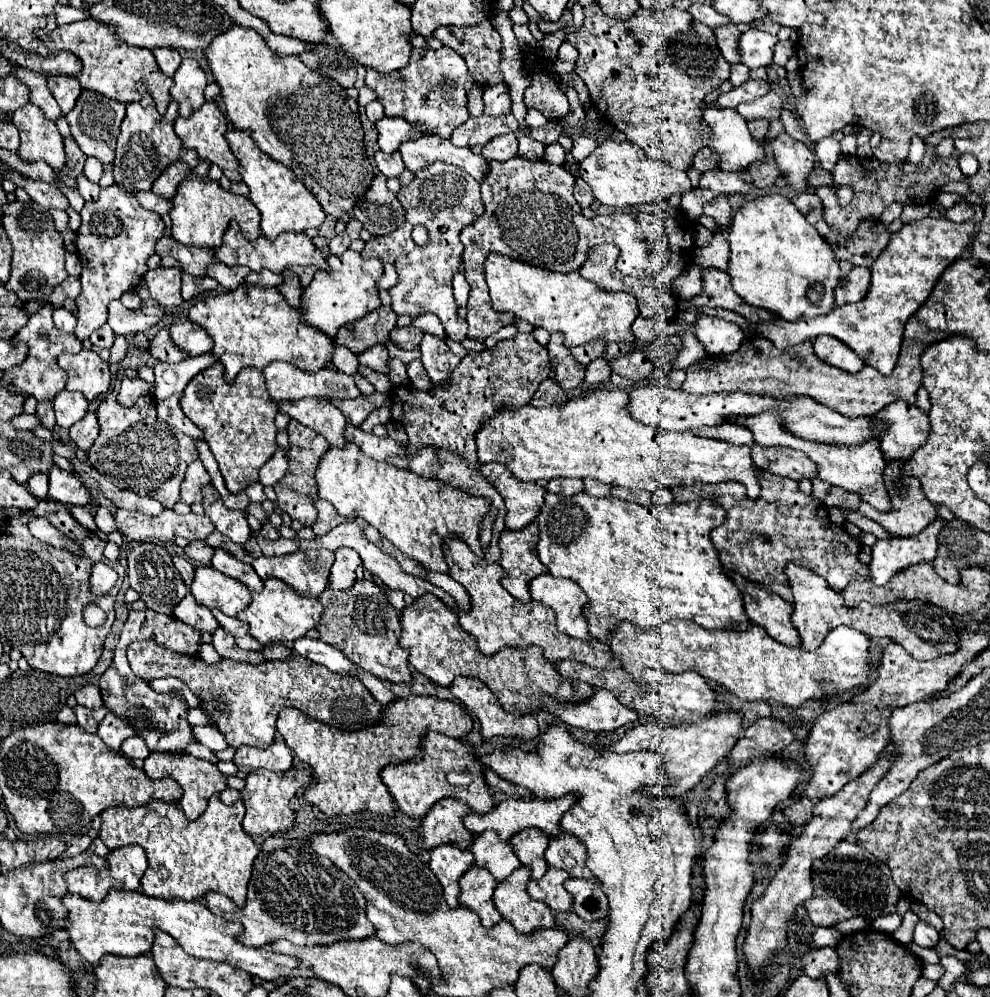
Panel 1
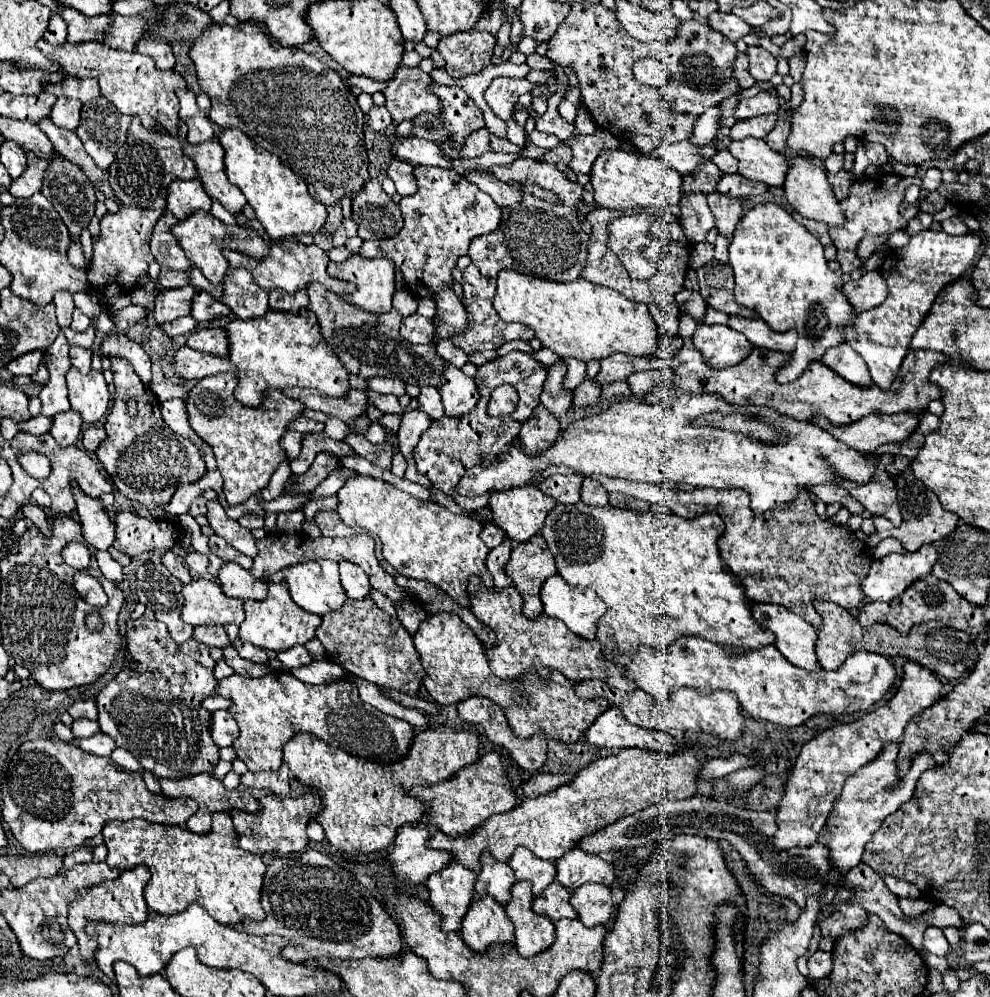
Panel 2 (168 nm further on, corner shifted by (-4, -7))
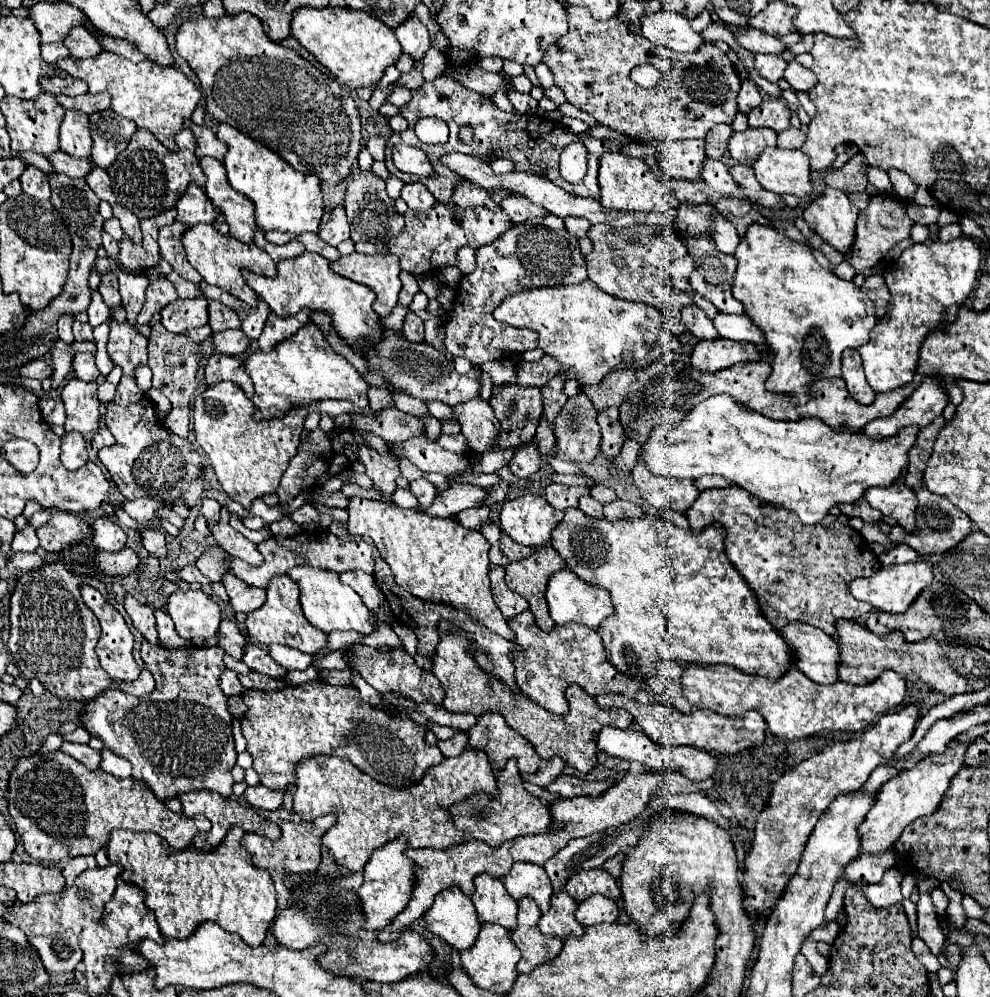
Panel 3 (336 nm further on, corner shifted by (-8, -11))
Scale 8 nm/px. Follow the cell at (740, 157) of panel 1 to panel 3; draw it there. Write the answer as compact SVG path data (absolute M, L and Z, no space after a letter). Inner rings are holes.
M772 147L760 155L760 159L752 165L758 183L778 195L790 193L798 197L806 197L814 193L810 181L808 155L800 149L778 149Z

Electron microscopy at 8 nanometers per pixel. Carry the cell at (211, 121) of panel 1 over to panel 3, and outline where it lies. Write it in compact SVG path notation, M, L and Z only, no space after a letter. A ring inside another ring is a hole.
M204 157L200 161L200 167L206 175L204 191L208 199L222 211L226 217L226 223L230 227L230 235L246 245L254 243L254 231L258 229L254 219L254 203L232 189L232 185L226 179L226 169L220 161L212 157Z

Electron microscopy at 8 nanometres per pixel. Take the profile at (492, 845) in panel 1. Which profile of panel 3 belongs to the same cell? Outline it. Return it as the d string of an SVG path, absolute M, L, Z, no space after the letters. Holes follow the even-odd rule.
M478 875L474 879L476 891L472 893L472 903L476 907L480 923L496 923L508 931L516 929L516 901L504 891L504 883L500 879L492 879L490 875Z

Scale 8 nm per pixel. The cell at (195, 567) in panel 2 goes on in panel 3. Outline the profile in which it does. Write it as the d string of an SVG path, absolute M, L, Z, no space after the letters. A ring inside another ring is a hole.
M186 565L182 571L178 571L176 573L178 575L178 579L182 579L182 581L186 581L186 583L190 583L190 585L210 585L210 581L208 581L208 577L204 577L200 571L198 571L198 567L196 565Z

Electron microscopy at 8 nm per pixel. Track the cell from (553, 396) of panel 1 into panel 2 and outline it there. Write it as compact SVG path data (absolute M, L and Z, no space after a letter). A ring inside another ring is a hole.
M538 405L530 419L524 423L518 439L524 443L524 451L536 453L538 449L544 449L550 443L554 443L558 431L560 431L558 417L544 405Z

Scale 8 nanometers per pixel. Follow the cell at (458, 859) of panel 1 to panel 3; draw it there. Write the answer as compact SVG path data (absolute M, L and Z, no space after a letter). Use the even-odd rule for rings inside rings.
M448 887L436 895L432 907L424 913L424 921L432 935L440 937L456 951L472 947L480 931L476 909L470 897L458 887Z

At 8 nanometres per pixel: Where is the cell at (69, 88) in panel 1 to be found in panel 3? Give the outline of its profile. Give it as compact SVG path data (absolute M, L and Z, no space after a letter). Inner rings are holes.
M66 111L60 125L60 149L74 157L90 157L92 137L88 127L88 115L82 111Z

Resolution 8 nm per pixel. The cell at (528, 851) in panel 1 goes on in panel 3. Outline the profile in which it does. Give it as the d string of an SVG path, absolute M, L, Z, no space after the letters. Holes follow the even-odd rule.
M514 863L510 873L504 877L504 887L514 901L532 897L542 913L548 911L550 897L554 893L546 871L540 865L530 863Z

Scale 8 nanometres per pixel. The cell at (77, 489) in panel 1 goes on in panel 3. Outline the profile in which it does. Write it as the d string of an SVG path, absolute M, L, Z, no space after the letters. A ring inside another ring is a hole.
M98 517L92 523L92 529L94 529L94 537L92 537L94 547L108 553L116 553L126 547L126 533L122 531L120 525L108 521L106 517Z

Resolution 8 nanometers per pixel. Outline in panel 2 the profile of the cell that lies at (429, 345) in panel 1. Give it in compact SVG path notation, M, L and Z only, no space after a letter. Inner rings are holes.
M448 361L444 363L438 391L442 395L442 403L448 417L466 415L476 405L476 399L478 399L474 379L464 375L460 369L450 365Z

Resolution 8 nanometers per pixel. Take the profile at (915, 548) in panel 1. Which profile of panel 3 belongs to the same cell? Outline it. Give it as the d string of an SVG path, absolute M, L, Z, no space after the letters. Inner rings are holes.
M914 561L914 563L902 563L902 565L886 565L878 569L874 575L864 577L864 579L854 579L850 583L850 595L858 601L866 601L878 611L888 611L888 613L904 613L912 601L932 585L932 565L924 561Z

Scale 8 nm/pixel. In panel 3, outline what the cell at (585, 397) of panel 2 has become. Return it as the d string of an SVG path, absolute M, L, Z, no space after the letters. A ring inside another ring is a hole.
M582 391L574 397L568 397L554 419L556 447L564 459L580 463L598 457L602 435L596 417L598 411Z

